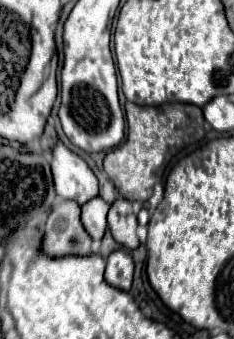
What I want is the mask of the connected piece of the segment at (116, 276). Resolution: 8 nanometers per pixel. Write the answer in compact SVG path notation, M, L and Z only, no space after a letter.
M113 251L107 259L107 269L105 269L105 281L121 291L131 289L133 281L133 259L127 251Z

